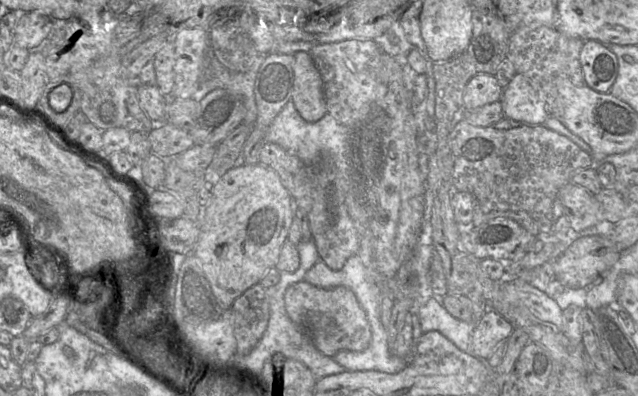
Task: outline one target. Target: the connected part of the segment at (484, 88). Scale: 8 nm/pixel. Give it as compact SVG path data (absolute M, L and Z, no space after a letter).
M478 74L466 85L463 93L463 108L475 109L501 101L504 89L494 75Z

